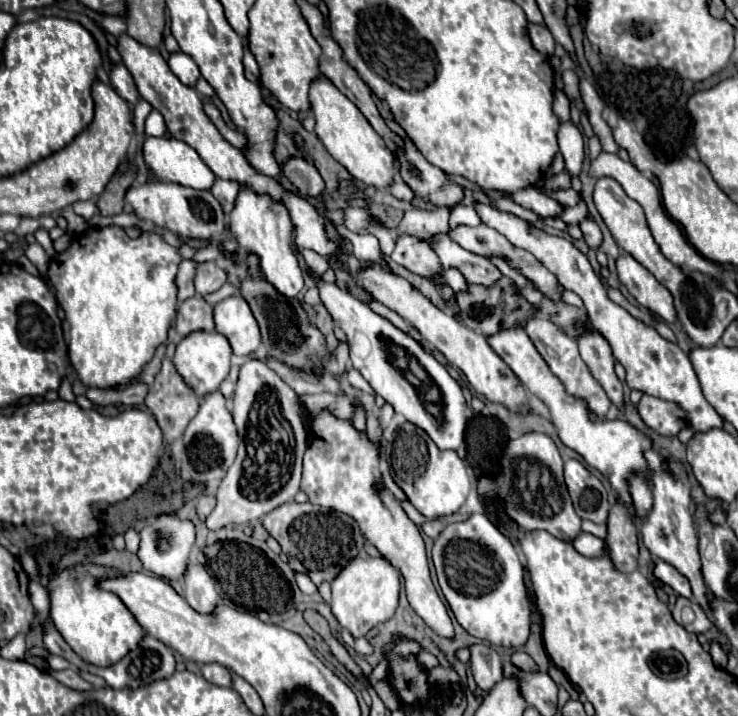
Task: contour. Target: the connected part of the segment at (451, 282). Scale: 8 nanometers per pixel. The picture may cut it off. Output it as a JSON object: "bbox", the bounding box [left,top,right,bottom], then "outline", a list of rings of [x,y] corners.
{"bbox":[438,269,466,289],"outline":[[[448,269],[438,281],[448,285],[450,289],[466,289],[466,281],[464,281],[462,273],[458,273],[458,269]]]}

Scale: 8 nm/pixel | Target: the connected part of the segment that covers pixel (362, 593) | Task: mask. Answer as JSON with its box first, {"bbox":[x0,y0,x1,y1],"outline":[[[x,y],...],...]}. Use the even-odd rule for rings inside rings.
{"bbox":[332,557,400,637],"outline":[[[356,557],[342,569],[342,573],[332,581],[332,613],[338,623],[352,633],[352,637],[364,637],[380,623],[386,623],[396,607],[398,607],[398,593],[400,593],[400,575],[386,559],[362,559]]]}

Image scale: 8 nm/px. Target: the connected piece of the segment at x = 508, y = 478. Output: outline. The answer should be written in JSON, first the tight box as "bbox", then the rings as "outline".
{"bbox":[476,433,580,541],"outline":[[[528,433],[528,435],[518,437],[516,441],[510,441],[506,451],[502,453],[500,467],[502,469],[500,469],[500,473],[496,477],[480,477],[478,487],[476,487],[476,493],[478,493],[480,499],[490,501],[490,503],[500,501],[504,505],[506,515],[512,521],[516,521],[522,529],[530,529],[530,531],[544,529],[544,531],[548,531],[554,537],[564,539],[564,541],[572,541],[580,533],[580,517],[576,515],[576,511],[572,507],[572,501],[570,501],[570,495],[566,491],[566,485],[564,485],[562,457],[560,457],[554,441],[548,435]]]}

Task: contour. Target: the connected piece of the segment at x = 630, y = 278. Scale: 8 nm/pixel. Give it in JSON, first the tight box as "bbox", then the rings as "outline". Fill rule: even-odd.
{"bbox":[616,253,676,323],"outline":[[[622,253],[616,259],[616,271],[618,271],[618,279],[626,285],[630,295],[642,307],[660,315],[660,319],[664,319],[666,323],[676,321],[670,291],[666,287],[662,287],[656,281],[656,277],[646,267],[642,267],[632,255]]]}

